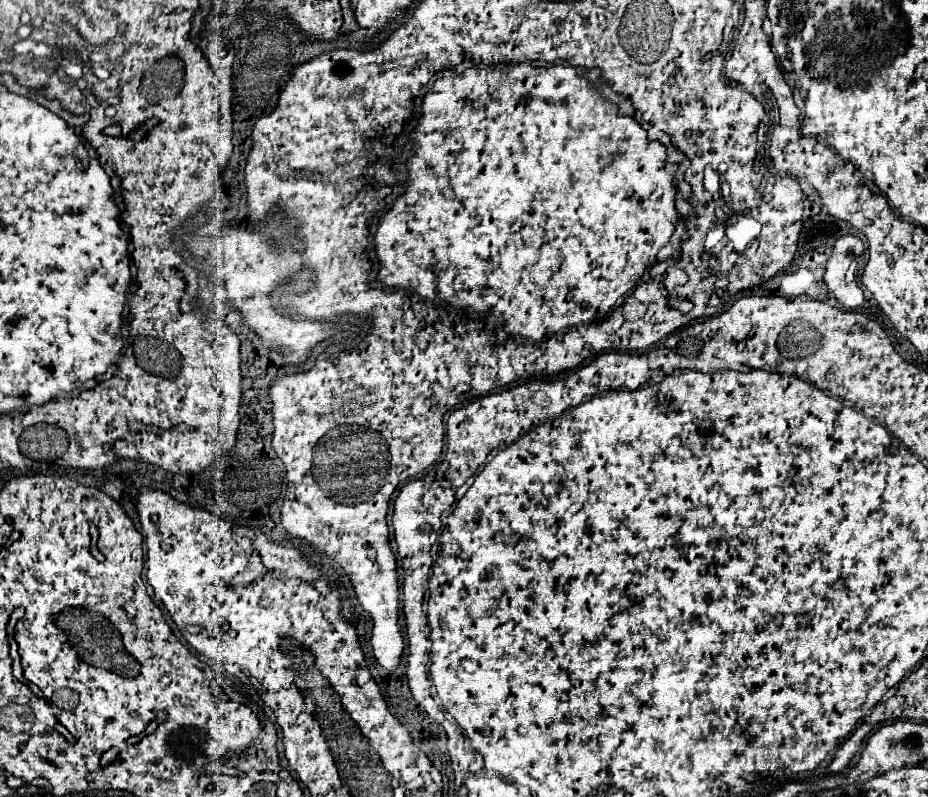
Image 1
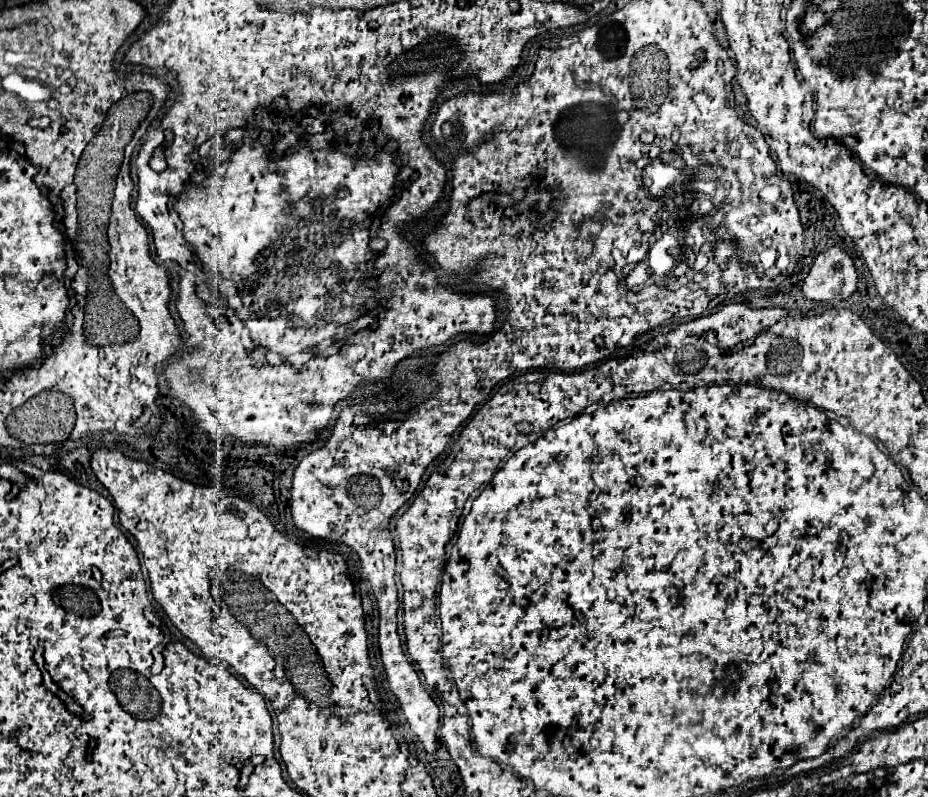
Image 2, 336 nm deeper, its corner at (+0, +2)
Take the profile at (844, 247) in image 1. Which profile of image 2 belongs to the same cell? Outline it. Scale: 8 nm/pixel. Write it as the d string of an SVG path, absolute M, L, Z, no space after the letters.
M839 246L821 252L803 282L805 298L815 302L847 300L855 290L857 270L853 258Z

